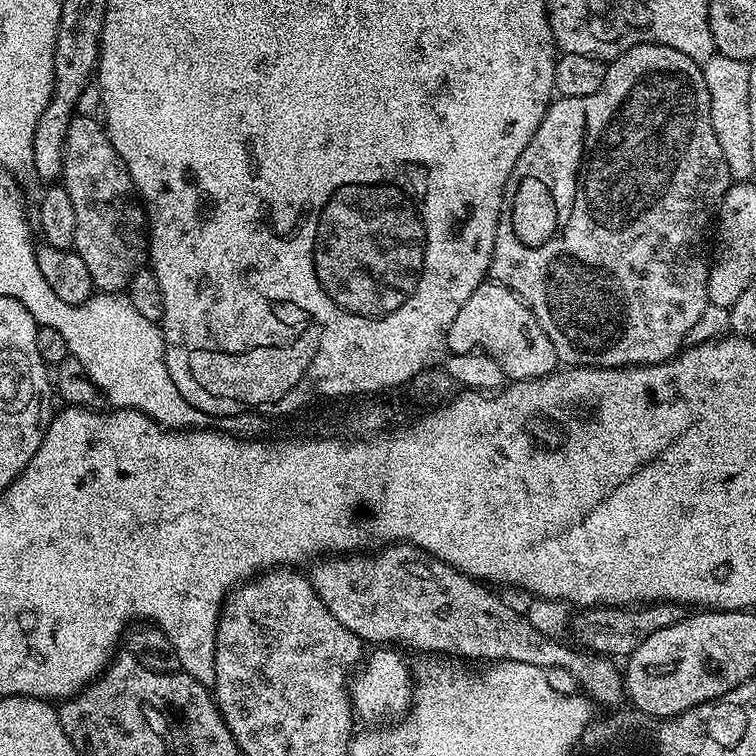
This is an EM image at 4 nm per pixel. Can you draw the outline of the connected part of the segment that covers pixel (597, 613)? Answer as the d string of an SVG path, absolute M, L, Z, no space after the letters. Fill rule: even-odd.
M655 601L647 605L625 606L623 608L608 605L595 605L581 609L570 622L571 635L583 649L595 655L609 658L627 658L652 633L666 626L676 624L682 618L681 607L671 601Z

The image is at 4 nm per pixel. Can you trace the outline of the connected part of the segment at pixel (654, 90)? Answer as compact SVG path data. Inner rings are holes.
M636 42L636 43L633 43L633 46L632 46L632 48L631 48L631 49L630 49L630 50L626 50L626 51L625 51L625 52L624 52L624 53L622 53L622 55L620 55L620 56L617 56L617 57L616 57L616 59L615 59L615 60L613 60L613 61L611 61L611 63L609 63L609 64L608 64L608 65L607 65L607 67L606 67L606 78L605 78L605 79L604 79L604 81L603 81L603 82L602 82L602 86L598 86L598 90L597 90L597 92L596 92L596 93L594 93L594 94L586 94L586 98L566 98L566 97L565 97L565 96L562 96L562 97L559 97L559 98L556 98L556 99L553 99L553 101L552 101L552 103L551 103L551 104L549 104L549 106L548 106L548 109L547 109L547 110L546 110L546 114L545 114L545 115L544 115L544 117L543 117L543 118L542 118L542 122L541 122L541 123L540 123L540 125L539 125L539 126L538 126L538 130L534 130L534 136L533 136L533 137L531 137L531 138L530 138L530 142L529 142L529 143L528 143L528 144L525 144L525 146L524 146L524 149L523 149L523 150L522 150L522 154L521 154L521 155L520 155L520 157L519 157L519 158L518 158L518 162L514 162L514 170L510 170L510 178L509 178L509 179L508 179L508 181L507 181L507 182L506 182L506 190L505 190L505 191L504 191L504 193L503 193L503 194L502 194L502 206L501 206L501 207L500 207L500 217L499 217L499 218L498 218L498 230L497 230L497 231L496 231L496 232L495 232L495 233L496 233L496 237L495 237L495 238L494 238L494 250L493 250L493 251L492 251L492 261L491 261L491 262L490 262L490 266L489 266L489 267L488 267L488 276L489 276L489 277L491 277L491 279L492 279L492 280L493 280L493 281L495 281L495 283L498 283L498 284L501 284L501 285L502 285L502 286L506 286L506 287L507 287L507 288L509 288L509 290L511 290L511 292L512 292L512 293L513 293L513 294L514 294L514 295L516 295L516 297L518 297L518 298L519 298L519 299L520 299L520 300L521 300L521 301L522 301L522 302L523 302L523 303L524 303L524 305L525 305L525 306L527 306L527 307L528 307L528 309L530 309L530 310L531 310L531 311L532 311L532 313L533 313L533 314L534 314L534 318L535 318L535 319L536 319L536 321L537 321L537 322L538 322L538 326L542 326L542 330L543 330L543 331L544 331L544 333L545 333L545 334L546 334L546 338L550 338L550 342L551 342L551 343L552 343L552 345L553 345L553 346L554 346L554 350L555 350L555 351L556 351L556 358L557 358L557 361L559 361L559 363L560 363L560 364L561 364L561 365L564 365L564 366L571 366L571 367L573 367L573 368L627 368L627 367L629 367L629 366L635 366L635 365L637 365L637 364L661 364L661 363L662 363L662 362L663 362L663 361L664 361L664 360L671 360L671 359L672 359L672 357L673 357L673 356L675 356L675 355L677 355L677 353L679 353L679 352L680 352L680 351L681 351L681 348L682 348L682 345L683 345L683 344L684 344L684 343L685 343L685 341L684 341L684 342L683 342L683 340L684 340L684 339L686 339L686 338L687 338L687 336L688 336L688 335L690 335L690 334L691 334L691 332L692 332L692 327L694 327L694 326L695 326L695 324L696 324L696 323L698 323L698 322L699 322L699 320L700 320L700 319L702 319L702 318L703 318L703 316L704 316L704 311L706 311L706 310L707 310L707 311L709 311L709 308L710 308L710 305L709 305L709 302L708 302L708 266L709 266L709 261L708 261L708 260L707 260L707 259L706 259L706 252L705 252L705 256L704 256L704 235L706 235L706 234L707 234L707 232L708 232L708 235L709 235L709 232L710 232L710 225L711 225L711 224L712 224L712 223L713 223L713 220L714 220L714 217L715 217L715 215L716 215L716 210L717 210L717 208L719 208L719 207L720 207L720 203L721 203L721 202L722 202L722 198L723 198L723 197L724 197L724 195L725 195L725 194L726 194L726 190L727 190L727 189L728 189L728 188L729 188L729 186L730 186L730 185L731 185L731 184L732 184L732 183L733 183L733 182L734 182L734 181L733 181L733 179L732 179L732 176L731 176L731 174L730 174L730 170L728 170L728 169L727 169L727 164L726 164L726 157L725 157L725 155L724 155L724 154L723 154L723 152L722 152L722 149L721 149L721 147L720 147L720 146L719 146L719 142L718 142L718 137L717 137L717 135L716 135L716 133L715 133L715 130L714 130L714 126L713 126L713 125L712 125L712 124L711 124L711 108L710 108L710 94L708 94L708 93L707 93L707 88L706 88L706 78L705 78L705 77L704 77L704 70L703 70L703 67L701 67L701 65L699 65L699 64L697 64L697 62L696 62L696 60L695 60L695 59L694 59L694 58L690 58L690 57L689 57L689 56L687 56L687 55L686 55L686 54L682 54L682 50L674 50L674 49L673 49L673 48L671 48L671 47L670 47L670 46L666 46L666 45L665 45L665 44L657 44L657 43L655 43L655 42L647 42L647 43L648 43L648 44L640 44L640 42Z

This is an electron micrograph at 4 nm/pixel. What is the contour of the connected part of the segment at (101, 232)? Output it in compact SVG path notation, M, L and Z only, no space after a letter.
M73 115L64 147L64 165L60 171L66 194L74 205L74 242L72 248L86 262L93 289L123 293L130 278L148 260L150 225L146 209L134 182L110 142L108 130L92 116Z

